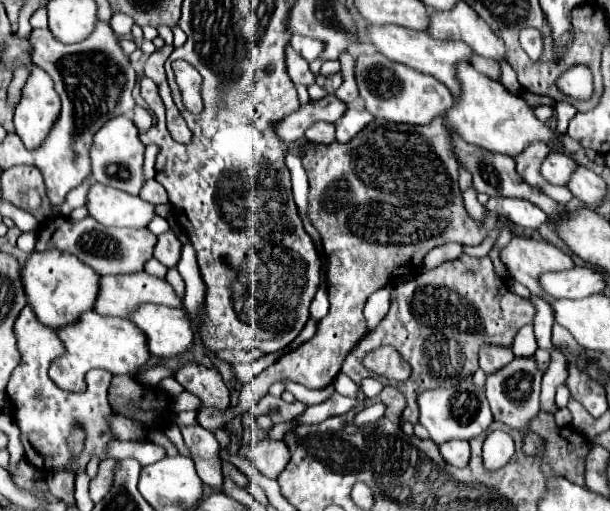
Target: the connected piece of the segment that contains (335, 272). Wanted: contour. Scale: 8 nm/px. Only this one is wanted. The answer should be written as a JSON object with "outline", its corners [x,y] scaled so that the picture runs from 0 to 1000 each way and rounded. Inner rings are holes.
{"outline":[[[618,229],[566,284],[536,288],[510,276],[474,284],[493,307],[507,346],[507,425],[530,464],[543,605],[507,667],[461,695],[451,714],[395,761],[398,804],[411,804],[454,746],[484,746],[507,761],[543,753],[569,687],[598,656],[595,597],[611,569],[654,538],[687,530],[697,499],[720,479],[736,472],[785,479],[798,464],[815,421],[802,421],[795,440],[782,440],[766,421],[749,362],[752,319],[739,299],[736,268],[723,229],[703,245],[638,241]]]}

